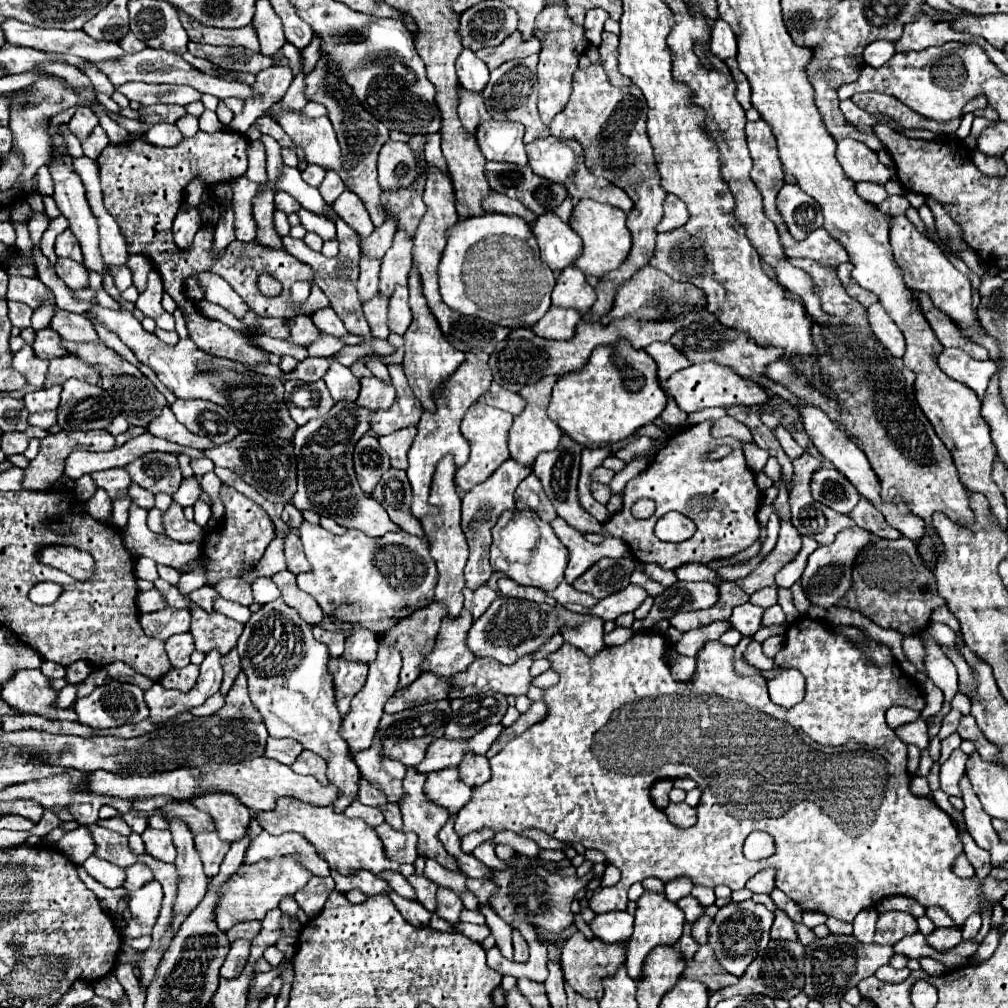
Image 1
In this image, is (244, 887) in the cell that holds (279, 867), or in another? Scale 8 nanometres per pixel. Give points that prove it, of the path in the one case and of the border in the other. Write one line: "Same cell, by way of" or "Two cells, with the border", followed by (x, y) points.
Same cell, by way of (261, 880)

